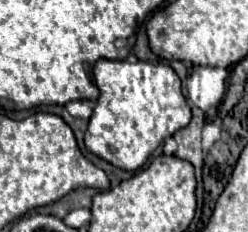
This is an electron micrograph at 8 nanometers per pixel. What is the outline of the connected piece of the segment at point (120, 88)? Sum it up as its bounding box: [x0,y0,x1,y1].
[86,60,190,170]

